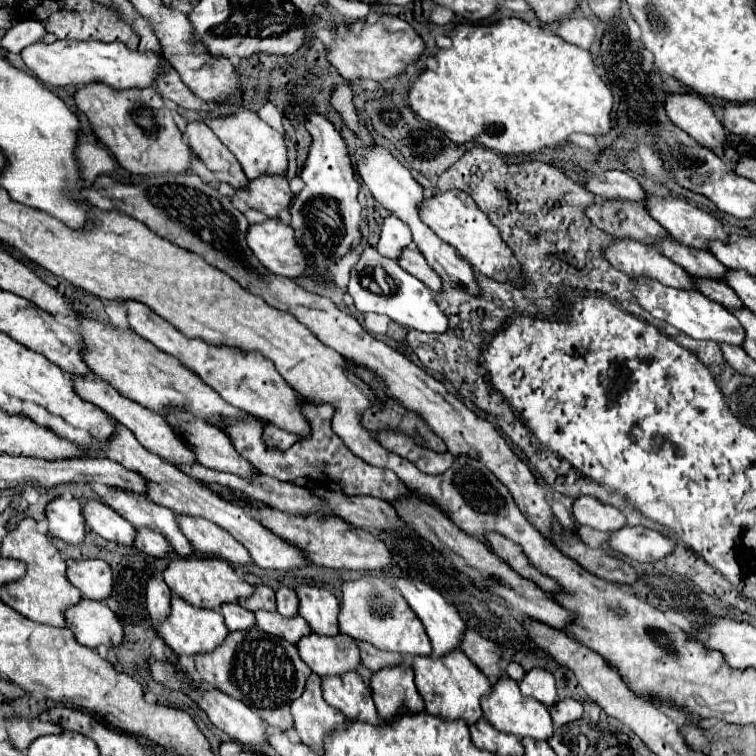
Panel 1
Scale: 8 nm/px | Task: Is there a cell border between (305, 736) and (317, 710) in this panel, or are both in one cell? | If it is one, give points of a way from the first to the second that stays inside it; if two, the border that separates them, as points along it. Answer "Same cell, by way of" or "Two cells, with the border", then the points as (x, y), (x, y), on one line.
Same cell, by way of (305, 722)

